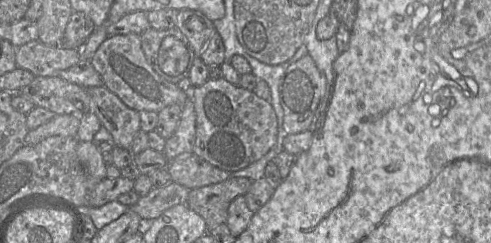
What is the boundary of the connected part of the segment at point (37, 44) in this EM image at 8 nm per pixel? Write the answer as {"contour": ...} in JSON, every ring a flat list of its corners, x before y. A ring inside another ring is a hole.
{"contour":[[39,40,17,48,16,65,30,71,35,77,58,76,60,71,76,65,80,60,77,49,51,47]]}

